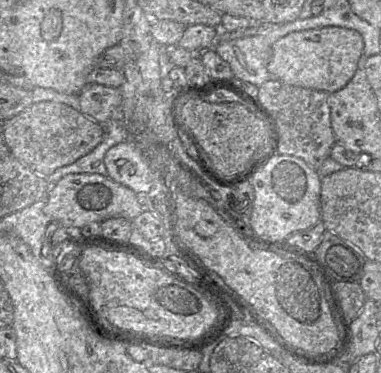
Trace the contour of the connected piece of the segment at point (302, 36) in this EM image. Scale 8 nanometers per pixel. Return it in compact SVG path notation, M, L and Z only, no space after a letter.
M323 27L291 32L272 46L267 69L272 79L286 84L333 93L345 87L353 78L364 56L361 34L343 27Z

